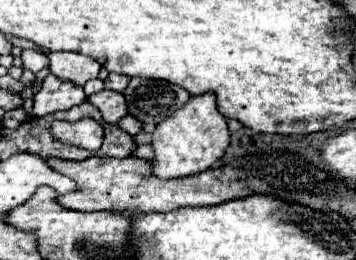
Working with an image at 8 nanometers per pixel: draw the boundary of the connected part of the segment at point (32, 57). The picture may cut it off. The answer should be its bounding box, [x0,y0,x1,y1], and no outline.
[22,49,48,73]

